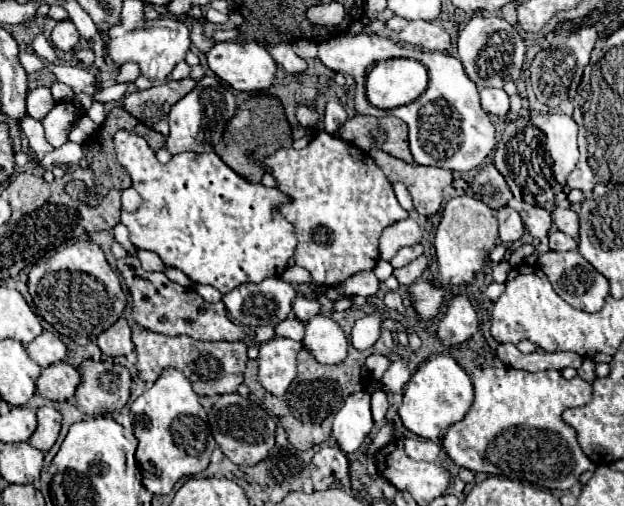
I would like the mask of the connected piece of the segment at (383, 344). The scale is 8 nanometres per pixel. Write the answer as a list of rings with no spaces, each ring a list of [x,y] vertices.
[[[384,329],[380,333],[380,339],[370,349],[358,351],[358,349],[352,347],[352,343],[348,343],[348,357],[342,363],[336,363],[336,365],[322,365],[312,357],[312,353],[308,349],[302,349],[298,353],[298,375],[290,383],[288,391],[280,397],[270,395],[258,383],[258,379],[256,379],[258,377],[258,363],[256,361],[248,361],[248,367],[246,367],[246,373],[244,373],[244,383],[248,385],[248,389],[254,395],[264,395],[264,399],[262,399],[264,407],[280,419],[282,427],[288,433],[288,441],[296,449],[310,449],[314,445],[320,445],[320,443],[328,441],[330,431],[332,431],[332,419],[338,413],[338,409],[344,405],[346,397],[366,389],[368,379],[370,379],[370,373],[364,365],[366,357],[372,355],[372,353],[388,355],[390,351],[392,351],[392,337],[390,337],[390,331]]]

